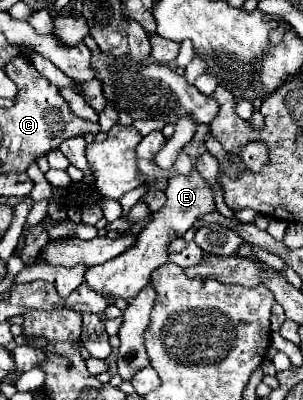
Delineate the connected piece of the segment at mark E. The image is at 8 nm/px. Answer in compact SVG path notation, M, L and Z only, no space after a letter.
M198 124L196 132L192 136L192 140L188 144L182 146L180 152L188 154L192 160L192 172L188 176L174 176L168 180L168 186L164 190L166 202L160 210L152 212L152 220L140 230L140 234L136 236L136 246L132 246L132 250L126 250L124 254L120 254L120 258L112 258L100 266L92 266L86 270L86 284L96 290L98 294L106 296L106 294L114 294L120 296L124 300L128 298L136 298L136 294L150 282L150 274L152 270L156 270L156 266L164 266L168 262L168 242L184 236L184 232L200 218L216 210L216 202L214 202L214 194L212 188L208 186L208 182L200 176L200 172L196 170L196 162L200 160L202 154L208 152L206 148L206 138L212 134L212 128L208 124Z

